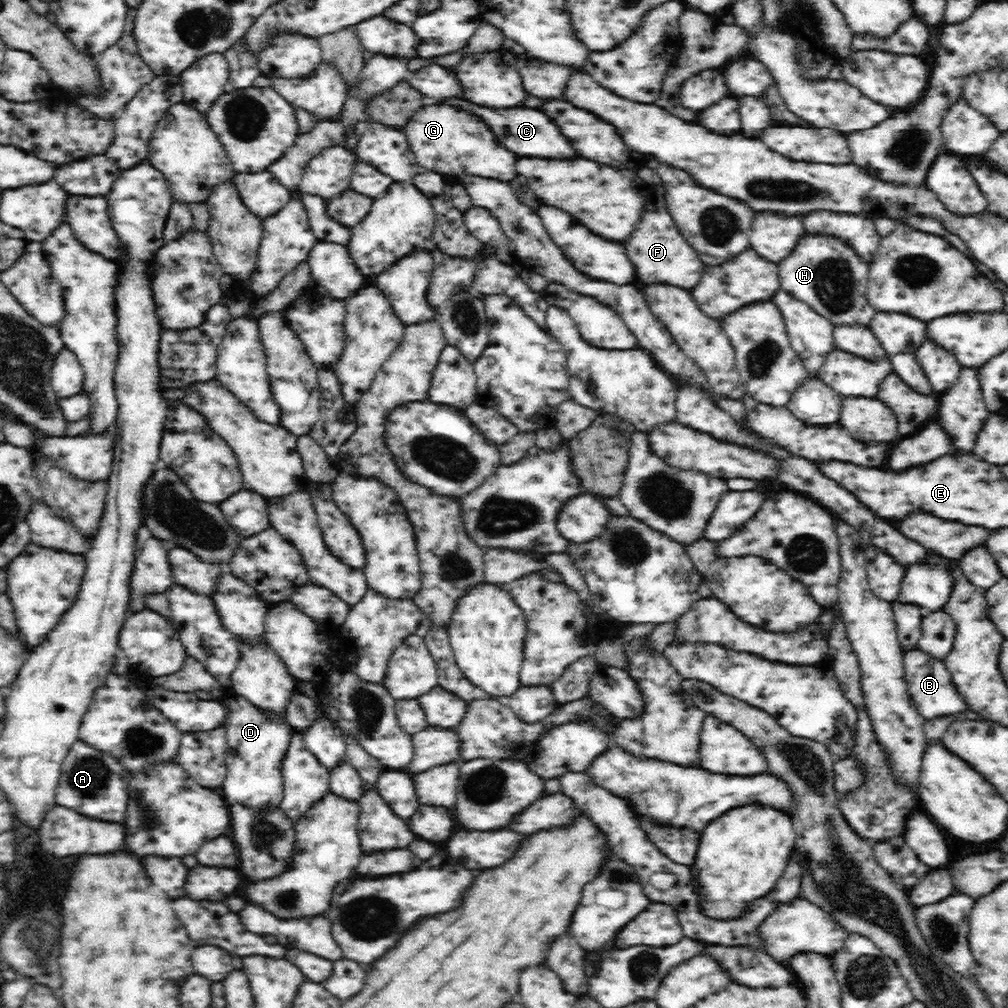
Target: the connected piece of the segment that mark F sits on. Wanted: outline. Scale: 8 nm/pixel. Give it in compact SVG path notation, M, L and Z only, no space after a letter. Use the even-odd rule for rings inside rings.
M654 193L648 200L648 208L644 208L644 220L640 220L640 228L624 240L624 248L628 248L628 256L632 256L632 264L640 280L644 282L664 282L680 288L694 288L704 272L704 264L698 259L697 252L680 236L674 219L667 212L664 196Z

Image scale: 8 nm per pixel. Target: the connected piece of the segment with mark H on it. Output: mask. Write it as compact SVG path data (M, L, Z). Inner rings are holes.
M806 234L798 240L796 247L786 260L777 264L782 284L780 289L808 304L835 326L866 326L876 314L866 300L868 264L864 264L850 246L840 244L840 240L832 240L832 236Z

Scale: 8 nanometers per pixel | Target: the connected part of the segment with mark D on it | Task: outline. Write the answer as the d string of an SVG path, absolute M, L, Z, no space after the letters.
M243 696L225 697L229 705L225 720L227 776L222 783L222 796L229 805L243 804L248 808L278 809L283 799L281 761L288 750L294 731L284 721L260 710Z

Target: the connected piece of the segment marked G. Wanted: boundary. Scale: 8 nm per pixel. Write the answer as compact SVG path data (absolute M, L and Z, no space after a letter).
M424 106L412 120L399 128L404 130L416 162L428 171L442 176L470 175L508 182L516 178L516 158L510 150L498 144L490 128L478 118L452 106Z

